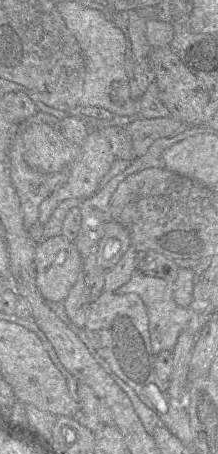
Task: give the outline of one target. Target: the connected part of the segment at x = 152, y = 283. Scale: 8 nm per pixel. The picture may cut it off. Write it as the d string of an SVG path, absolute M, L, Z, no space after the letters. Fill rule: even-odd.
M134 271L127 283L115 290L116 294L136 294L143 302L149 321L150 342L153 353L174 349L180 333L193 316L193 310L176 304L172 296L172 284L166 280Z

